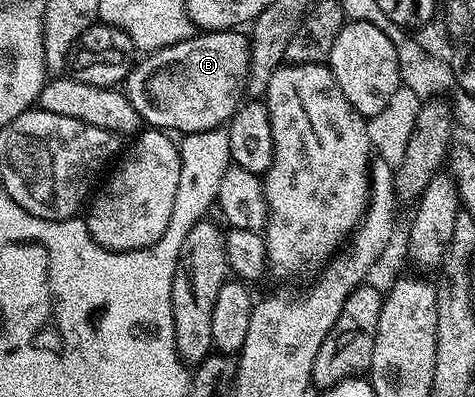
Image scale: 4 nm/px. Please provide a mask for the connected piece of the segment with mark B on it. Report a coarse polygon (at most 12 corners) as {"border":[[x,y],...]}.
{"border":[[200,31],[141,56],[122,92],[180,135],[227,126],[250,41]]}

